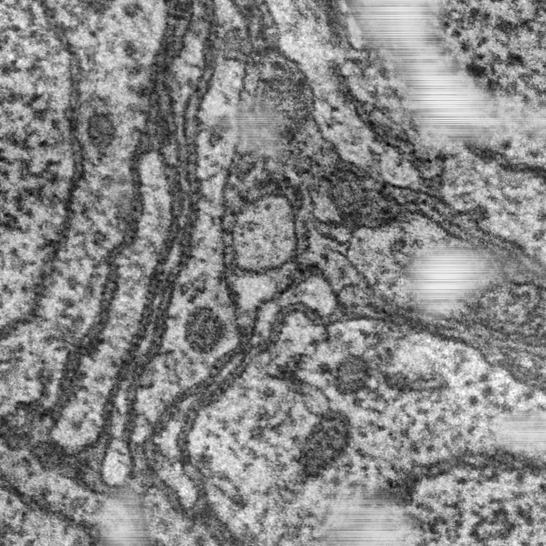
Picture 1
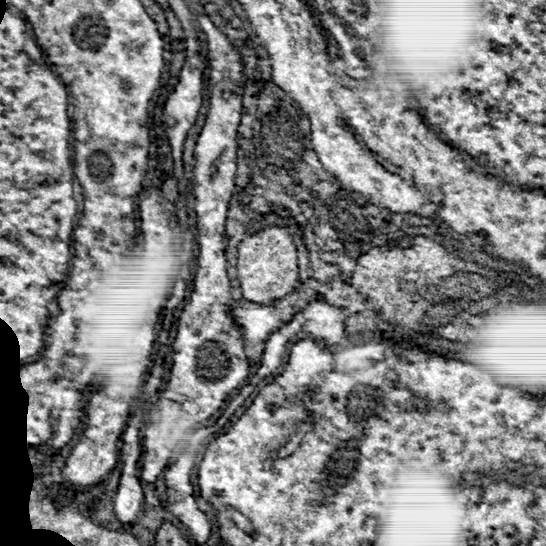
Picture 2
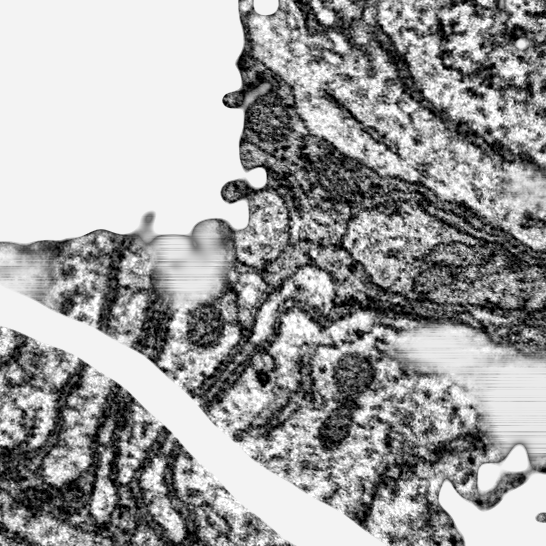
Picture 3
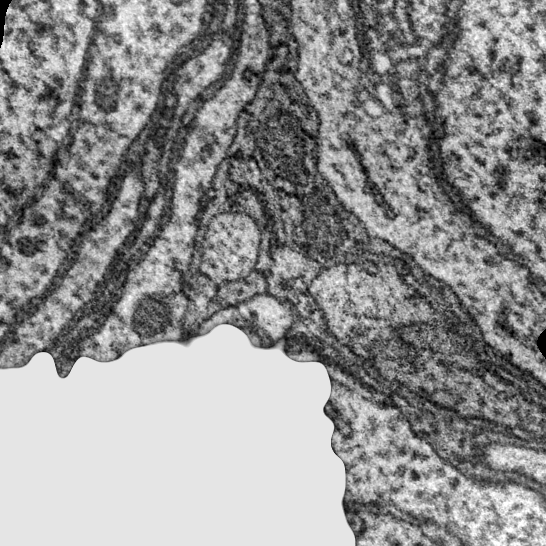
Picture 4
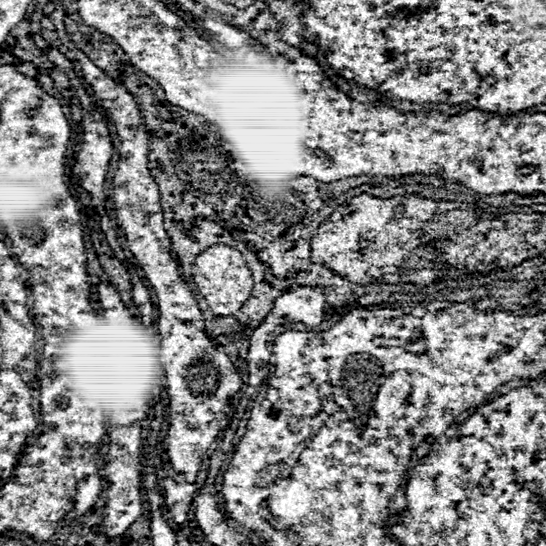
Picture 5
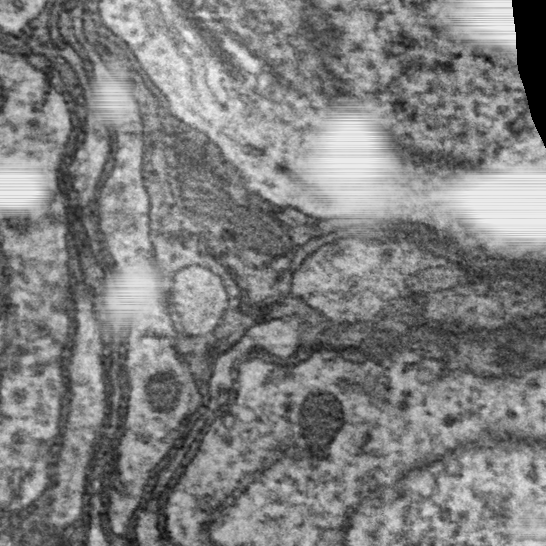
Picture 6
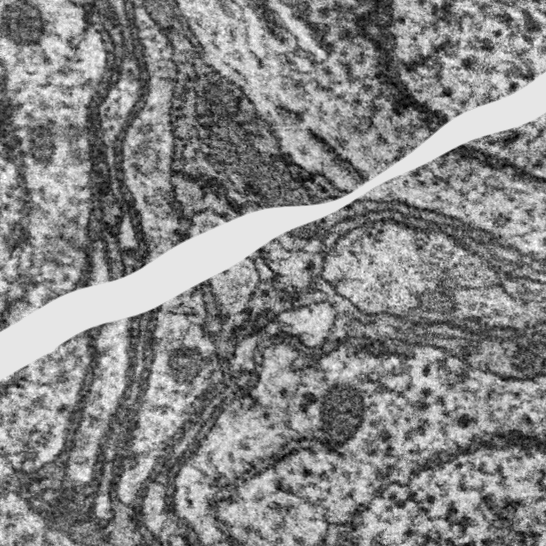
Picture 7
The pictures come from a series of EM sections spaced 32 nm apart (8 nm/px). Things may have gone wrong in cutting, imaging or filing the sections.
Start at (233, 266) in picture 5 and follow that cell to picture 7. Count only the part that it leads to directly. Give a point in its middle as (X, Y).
(233, 278)

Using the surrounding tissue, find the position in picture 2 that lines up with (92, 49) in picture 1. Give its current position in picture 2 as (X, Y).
(88, 88)

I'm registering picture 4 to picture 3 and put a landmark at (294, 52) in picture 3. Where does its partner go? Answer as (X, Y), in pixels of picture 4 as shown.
(336, 86)

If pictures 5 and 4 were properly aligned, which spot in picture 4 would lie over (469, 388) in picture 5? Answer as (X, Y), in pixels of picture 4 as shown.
(359, 484)

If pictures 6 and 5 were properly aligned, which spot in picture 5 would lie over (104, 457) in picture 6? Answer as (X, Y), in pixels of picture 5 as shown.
(154, 449)

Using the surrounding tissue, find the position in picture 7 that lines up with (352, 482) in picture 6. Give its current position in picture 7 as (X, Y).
(366, 480)

